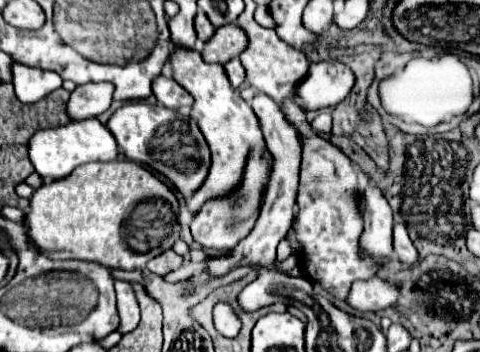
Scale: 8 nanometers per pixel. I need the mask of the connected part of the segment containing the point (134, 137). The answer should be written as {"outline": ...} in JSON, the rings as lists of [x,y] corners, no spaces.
{"outline":[[[138,101],[126,103],[118,111],[114,111],[108,121],[108,127],[112,129],[112,135],[116,137],[128,159],[140,161],[142,165],[162,173],[176,185],[176,189],[184,197],[194,193],[194,189],[198,189],[198,185],[202,185],[202,181],[206,179],[210,167],[210,151],[204,141],[204,135],[190,117],[180,117],[178,113],[162,105]]]}

